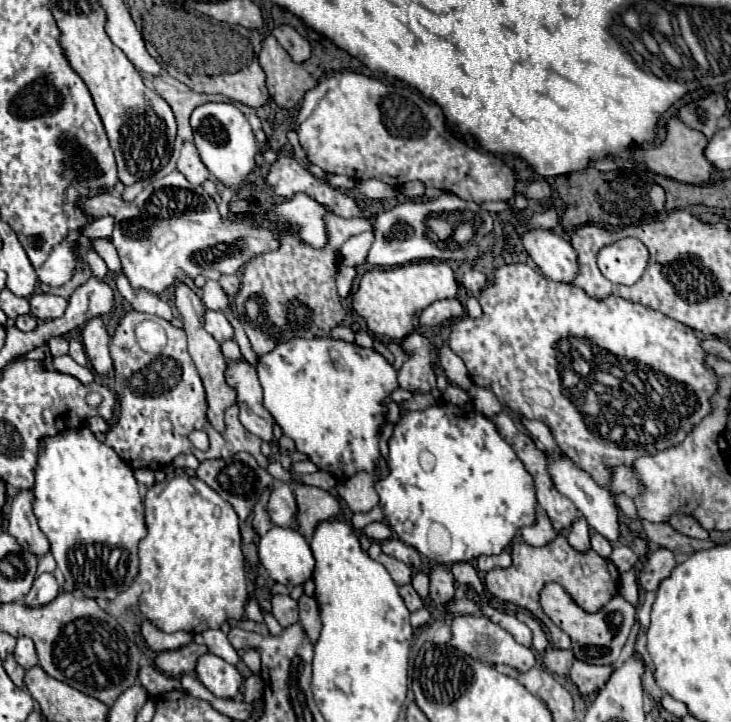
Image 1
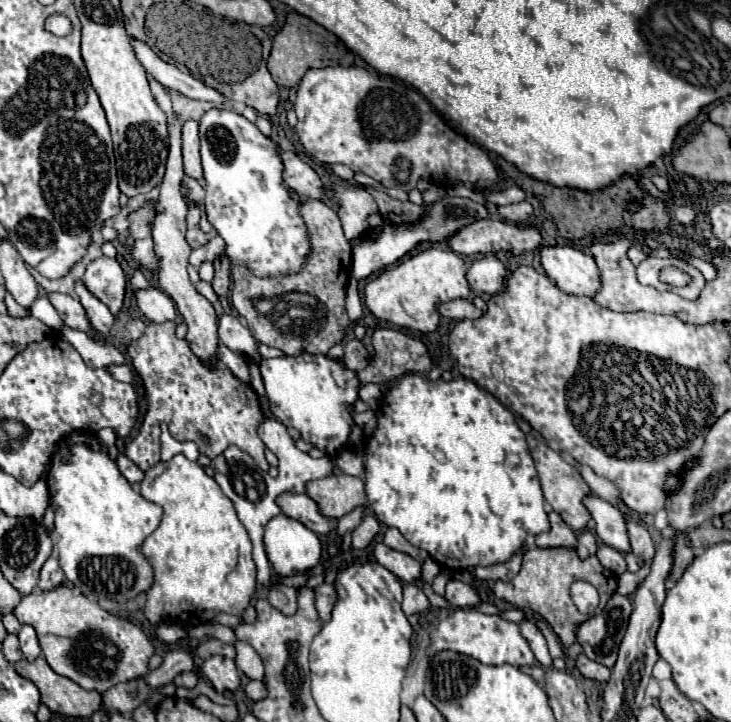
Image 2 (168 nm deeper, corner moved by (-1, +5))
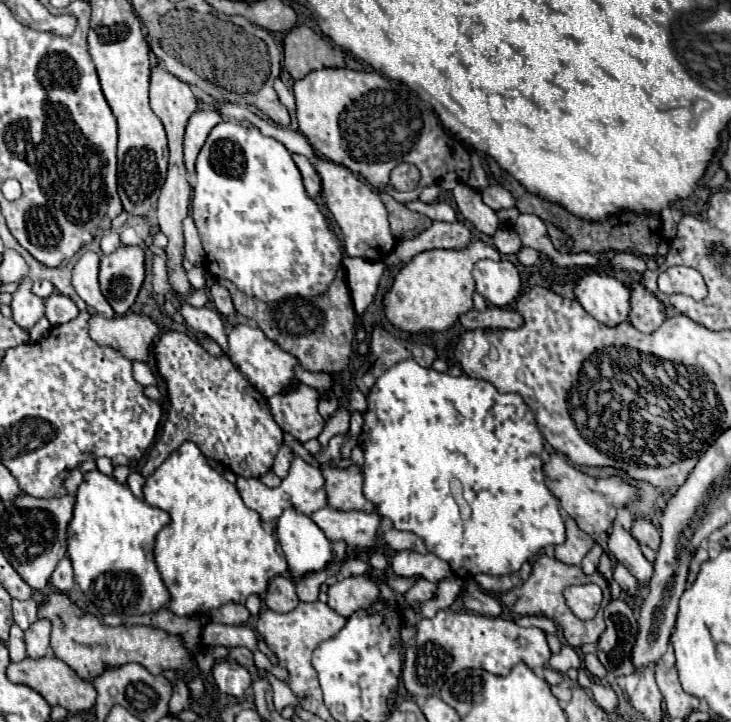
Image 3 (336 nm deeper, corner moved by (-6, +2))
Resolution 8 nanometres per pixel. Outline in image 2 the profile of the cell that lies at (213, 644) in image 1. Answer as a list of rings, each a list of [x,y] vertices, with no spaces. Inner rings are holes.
[[[237,642],[237,668],[251,680],[259,680],[263,678],[263,662],[259,658],[259,654],[249,646],[249,644],[243,644],[243,642]]]

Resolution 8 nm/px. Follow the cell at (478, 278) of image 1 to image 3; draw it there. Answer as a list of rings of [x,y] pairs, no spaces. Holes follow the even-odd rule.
[[[484,259],[474,265],[476,291],[496,307],[506,307],[516,301],[520,293],[520,275],[512,261]]]

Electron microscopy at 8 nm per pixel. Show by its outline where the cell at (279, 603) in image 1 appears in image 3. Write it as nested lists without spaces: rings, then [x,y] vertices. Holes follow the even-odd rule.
[[[286,575],[274,577],[268,583],[264,603],[266,603],[268,609],[272,609],[276,613],[290,613],[300,603],[300,599],[296,595],[296,587],[290,581],[290,577],[286,577]]]

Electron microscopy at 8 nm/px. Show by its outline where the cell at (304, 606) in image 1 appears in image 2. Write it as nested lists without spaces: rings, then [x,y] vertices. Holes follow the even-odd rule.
[[[321,584],[319,588],[315,588],[315,606],[317,606],[321,622],[327,622],[331,618],[335,600],[337,600],[337,592],[333,584]]]

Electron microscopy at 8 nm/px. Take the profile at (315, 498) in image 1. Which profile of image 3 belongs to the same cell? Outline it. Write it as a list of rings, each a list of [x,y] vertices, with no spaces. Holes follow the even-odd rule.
[[[322,467],[322,475],[326,481],[326,495],[328,495],[328,505],[332,509],[340,511],[362,511],[362,513],[372,513],[374,507],[368,503],[368,499],[362,493],[362,483],[364,475],[358,467]]]

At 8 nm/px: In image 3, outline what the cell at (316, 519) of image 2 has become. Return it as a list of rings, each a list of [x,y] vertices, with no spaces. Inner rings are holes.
[[[332,507],[318,509],[310,519],[324,531],[330,541],[346,541],[350,547],[368,549],[374,545],[376,531],[380,525],[378,513],[362,511],[336,511]]]

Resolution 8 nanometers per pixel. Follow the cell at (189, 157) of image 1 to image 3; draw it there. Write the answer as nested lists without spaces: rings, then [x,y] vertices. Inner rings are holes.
[[[208,109],[208,111],[194,111],[188,125],[186,125],[186,135],[184,135],[184,161],[186,161],[186,169],[188,169],[188,181],[194,185],[196,183],[196,157],[208,137],[208,131],[220,123],[222,117],[218,111]]]

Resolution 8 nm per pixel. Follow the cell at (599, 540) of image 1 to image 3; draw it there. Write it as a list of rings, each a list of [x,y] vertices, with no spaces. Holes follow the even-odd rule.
[[[616,563],[616,565],[614,565],[614,581],[622,587],[622,591],[626,591],[626,593],[630,593],[630,595],[634,595],[636,589],[638,589],[636,577],[634,577],[622,563]]]

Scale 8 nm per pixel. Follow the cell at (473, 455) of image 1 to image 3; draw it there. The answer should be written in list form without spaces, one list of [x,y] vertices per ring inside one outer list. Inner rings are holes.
[[[404,359],[396,363],[392,369],[388,369],[372,387],[368,393],[368,411],[364,415],[364,427],[360,433],[360,447],[364,449],[364,497],[376,507],[376,513],[384,519],[390,519],[394,529],[398,531],[410,531],[416,533],[420,539],[424,539],[426,549],[434,555],[438,555],[442,561],[446,561],[454,575],[458,577],[472,577],[478,573],[488,573],[488,575],[508,575],[516,573],[524,561],[532,559],[538,555],[540,549],[546,545],[558,545],[564,543],[564,521],[558,511],[558,501],[550,493],[550,489],[544,485],[544,473],[542,473],[542,449],[544,449],[544,439],[536,427],[536,419],[528,405],[520,399],[516,393],[498,393],[498,389],[482,379],[472,379],[468,375],[460,377],[450,377],[448,373],[438,373],[434,369],[420,367],[414,359]],[[450,479],[458,479],[462,485],[462,499],[468,507],[468,513],[462,509],[462,505],[456,501]]]

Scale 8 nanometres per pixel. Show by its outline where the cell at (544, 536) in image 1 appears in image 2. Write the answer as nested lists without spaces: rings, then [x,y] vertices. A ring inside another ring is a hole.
[[[549,512],[549,520],[551,520],[551,530],[545,534],[535,536],[535,542],[539,548],[575,548],[577,544],[577,536],[575,532],[561,520],[561,516],[557,512]]]

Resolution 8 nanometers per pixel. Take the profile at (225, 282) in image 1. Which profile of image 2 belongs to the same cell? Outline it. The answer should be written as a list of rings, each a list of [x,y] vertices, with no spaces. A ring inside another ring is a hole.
[[[219,256],[213,264],[215,264],[215,278],[213,278],[211,286],[213,286],[217,296],[227,296],[229,294],[229,284],[231,284],[231,278],[229,278],[231,262],[225,256]]]

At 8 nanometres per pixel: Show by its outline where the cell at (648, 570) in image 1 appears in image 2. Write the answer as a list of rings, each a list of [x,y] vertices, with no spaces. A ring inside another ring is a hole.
[[[679,542],[675,546],[675,564],[673,564],[673,572],[671,572],[671,582],[677,582],[681,578],[681,574],[693,562],[693,558],[695,558],[695,554],[693,554],[693,548],[689,544]]]

